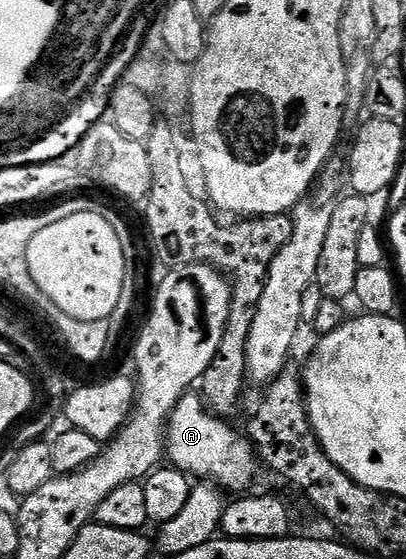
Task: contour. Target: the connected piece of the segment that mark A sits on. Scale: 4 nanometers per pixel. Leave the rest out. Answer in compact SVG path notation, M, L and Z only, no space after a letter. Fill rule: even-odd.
M198 394L184 395L167 420L165 455L180 471L186 471L196 480L221 485L227 493L243 493L250 488L247 486L254 481L255 474L261 471L261 463L250 438L243 436L242 439L227 421L205 409L204 400Z

